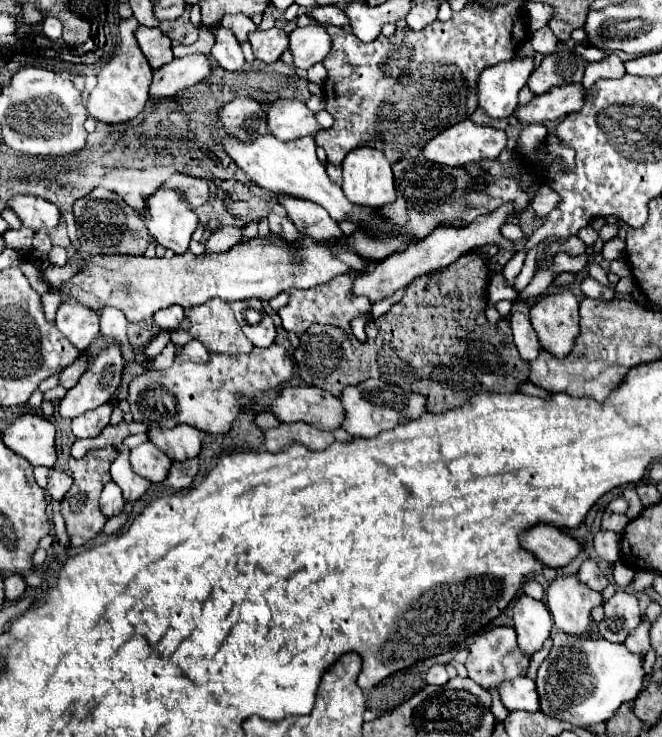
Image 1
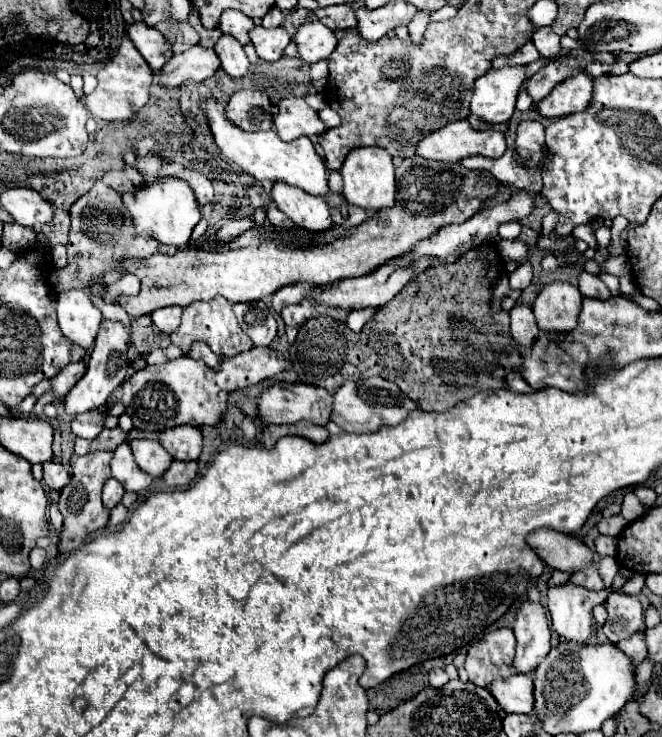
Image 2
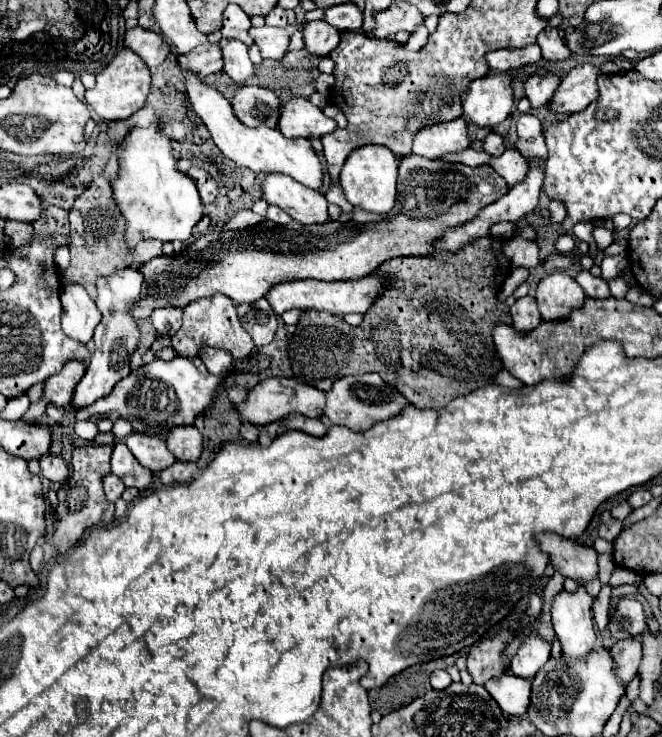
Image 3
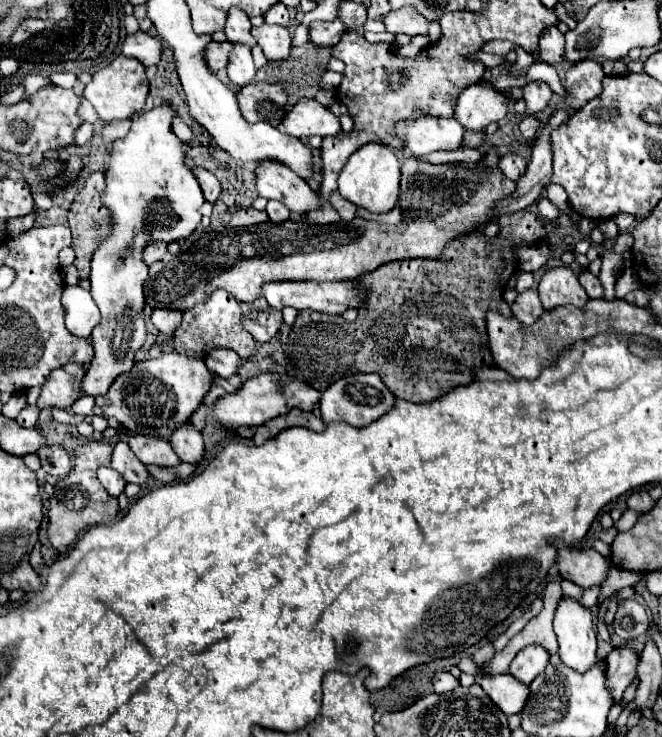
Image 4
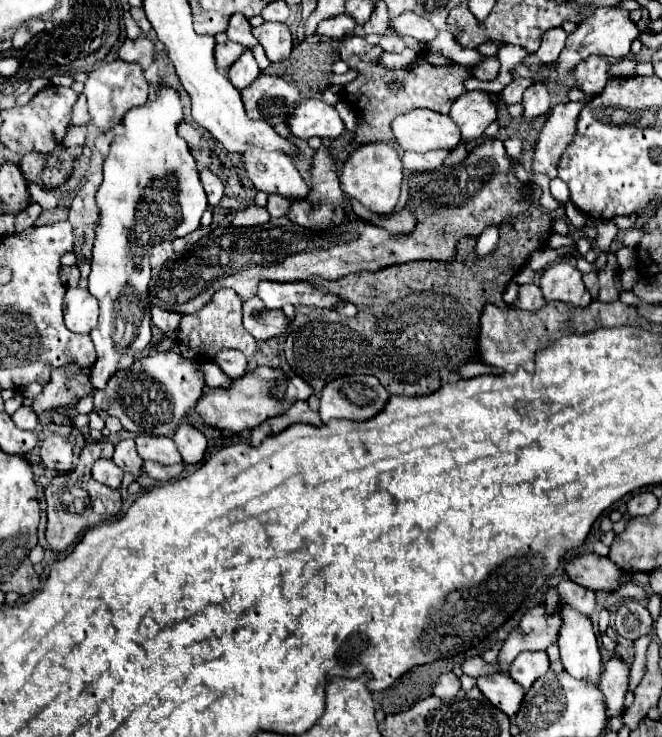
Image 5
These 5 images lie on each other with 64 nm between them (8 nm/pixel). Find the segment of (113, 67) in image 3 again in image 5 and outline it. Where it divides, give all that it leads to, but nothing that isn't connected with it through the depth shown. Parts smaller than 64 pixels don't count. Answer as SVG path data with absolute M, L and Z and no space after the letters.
M118 58L110 64L104 64L92 70L84 84L84 96L88 98L88 110L90 110L92 124L96 124L102 132L120 124L120 120L130 108L142 106L148 100L148 90L150 86L144 78L144 70L136 62L124 62Z

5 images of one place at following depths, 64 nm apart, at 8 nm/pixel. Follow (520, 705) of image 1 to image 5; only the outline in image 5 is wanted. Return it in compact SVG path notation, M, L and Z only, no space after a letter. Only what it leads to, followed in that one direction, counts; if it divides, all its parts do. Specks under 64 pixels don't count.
M492 674L492 676L480 676L478 688L486 694L486 698L500 708L504 714L514 716L520 708L520 702L524 698L524 688L514 682L508 674Z

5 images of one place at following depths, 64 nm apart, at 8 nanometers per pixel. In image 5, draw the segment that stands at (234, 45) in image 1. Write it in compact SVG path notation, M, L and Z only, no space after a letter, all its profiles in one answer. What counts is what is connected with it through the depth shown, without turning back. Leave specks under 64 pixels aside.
M244 50L242 56L228 70L228 78L238 90L250 86L258 78L258 74L260 74L260 68L250 50Z

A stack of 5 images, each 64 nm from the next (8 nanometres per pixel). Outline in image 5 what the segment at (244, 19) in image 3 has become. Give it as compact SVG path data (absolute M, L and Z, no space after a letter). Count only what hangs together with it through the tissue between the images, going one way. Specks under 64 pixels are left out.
M232 14L226 34L228 34L228 38L230 38L232 42L238 42L238 44L242 44L242 46L252 48L252 46L258 44L258 40L252 36L250 30L252 30L252 26L250 26L250 22L246 20L244 14Z

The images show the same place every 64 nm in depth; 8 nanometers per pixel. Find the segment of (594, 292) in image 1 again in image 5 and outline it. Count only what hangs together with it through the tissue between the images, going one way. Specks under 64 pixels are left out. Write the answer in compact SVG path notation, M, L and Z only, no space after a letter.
M596 272L584 274L584 276L582 276L582 280L584 280L584 286L588 288L588 292L590 292L592 299L595 300L598 298L598 274L596 274Z

